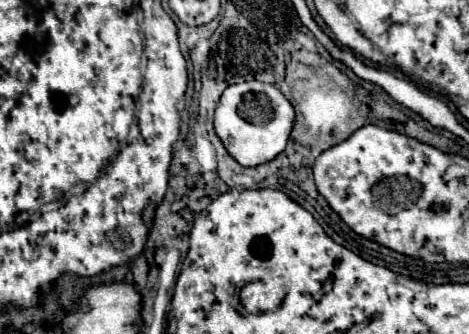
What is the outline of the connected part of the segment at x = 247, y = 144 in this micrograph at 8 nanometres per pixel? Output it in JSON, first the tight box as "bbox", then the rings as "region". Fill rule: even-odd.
{"bbox":[214,82,294,166],"region":[[[264,82],[232,84],[222,92],[214,114],[214,128],[228,154],[242,166],[258,166],[284,152],[294,126],[294,108],[284,94]]]}

